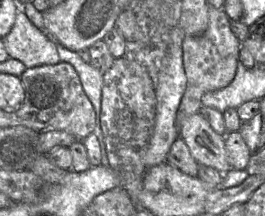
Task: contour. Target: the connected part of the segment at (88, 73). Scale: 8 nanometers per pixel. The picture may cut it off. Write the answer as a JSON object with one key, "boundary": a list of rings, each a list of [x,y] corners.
{"boundary":[[[57,43],[57,51],[60,60],[62,62],[71,64],[76,70],[82,88],[94,107],[96,123],[93,134],[96,135],[100,145],[101,164],[108,167],[109,160],[107,157],[106,146],[101,128],[101,100],[104,74],[91,66],[89,63],[83,61],[78,52],[69,50],[60,43]]]}

